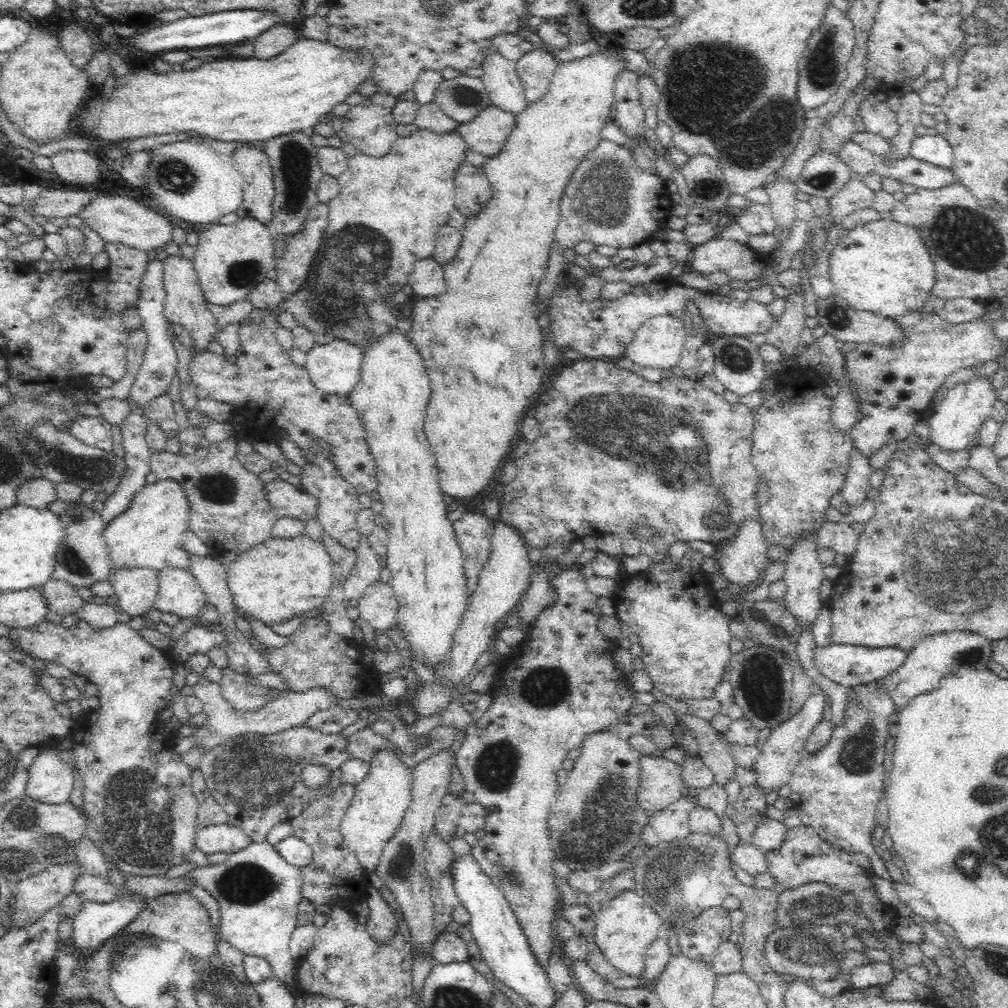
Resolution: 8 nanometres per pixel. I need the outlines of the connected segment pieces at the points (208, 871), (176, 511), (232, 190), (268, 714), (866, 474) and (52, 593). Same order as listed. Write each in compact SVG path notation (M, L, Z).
M268 841L252 843L238 852L231 853L227 859L219 864L196 867L186 874L194 879L202 889L216 899L220 906L220 932L235 950L243 956L258 956L266 960L271 966L271 974L290 986L296 986L297 965L299 961L292 958L289 943L292 931L297 927L299 905L303 900L303 879L301 870L284 861L276 847Z
M174 480L147 484L132 499L130 506L113 518L104 531L112 570L150 568L159 571L172 550L183 548L189 530L190 507L184 488Z
M177 141L156 146L151 150L145 184L150 198L162 206L162 214L182 218L182 222L210 226L222 216L240 208L243 198L243 176L232 165L232 156L214 152L200 142Z
M204 675L199 676L199 680L194 684L194 686L191 687L192 690L194 691L194 696L202 702L202 710L207 714L207 720L205 722L205 725L199 727L192 725L192 727L196 727L195 733L191 736L189 736L192 739L193 746L199 745L201 748L203 748L203 752L209 751L211 748L214 748L214 746L218 746L221 742L228 741L229 738L234 738L234 737L240 737L241 734L263 734L263 735L269 735L269 734L274 734L274 733L279 733L282 732L283 730L295 727L296 725L302 725L302 722L305 722L314 712L320 711L320 710L326 710L326 708L331 708L334 706L334 701L338 700L338 698L335 698L335 696L329 695L324 689L311 689L310 691L307 691L306 693L300 693L300 692L294 692L291 691L289 693L285 693L283 695L278 696L276 699L272 700L272 702L268 702L268 704L264 704L260 710L248 710L248 712L237 712L237 710L233 709L233 706L229 703L226 702L226 699L222 697L222 690L220 689L219 684L214 684L213 682L210 682Z
M856 447L850 451L850 466L846 472L841 495L843 502L852 506L862 504L867 497L870 497L870 478L873 474L869 458L865 458Z
M50 577L40 588L50 612L62 616L75 614L84 604L84 600L76 593L77 589L69 582Z

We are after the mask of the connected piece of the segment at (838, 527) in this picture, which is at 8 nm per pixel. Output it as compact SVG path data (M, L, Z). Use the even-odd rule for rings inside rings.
M826 521L816 535L817 549L828 548L834 553L850 556L854 554L858 542L858 535L850 524L844 522Z

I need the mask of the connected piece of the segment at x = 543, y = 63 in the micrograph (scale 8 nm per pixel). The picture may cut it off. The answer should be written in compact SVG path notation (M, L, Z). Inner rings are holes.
M537 49L524 53L516 70L528 102L538 102L547 92L559 63L546 51Z

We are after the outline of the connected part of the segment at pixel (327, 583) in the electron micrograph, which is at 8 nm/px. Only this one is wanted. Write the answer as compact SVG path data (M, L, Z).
M306 534L294 539L271 537L246 552L238 554L236 559L226 567L227 585L237 610L270 626L270 624L280 624L280 622L302 615L303 612L321 607L335 583L331 568L331 558L326 553L324 544L314 542Z

